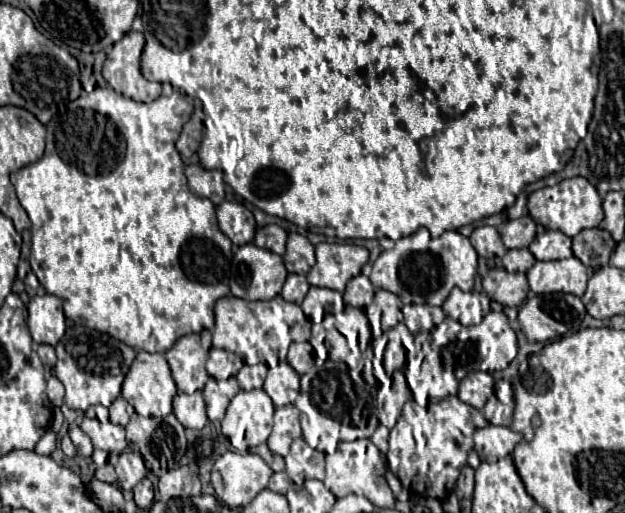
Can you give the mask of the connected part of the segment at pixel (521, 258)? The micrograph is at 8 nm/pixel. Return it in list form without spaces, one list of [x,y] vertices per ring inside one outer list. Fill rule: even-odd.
[[[527,248],[521,250],[509,250],[507,256],[503,258],[503,266],[509,272],[527,272],[537,260],[533,258],[533,254]]]

